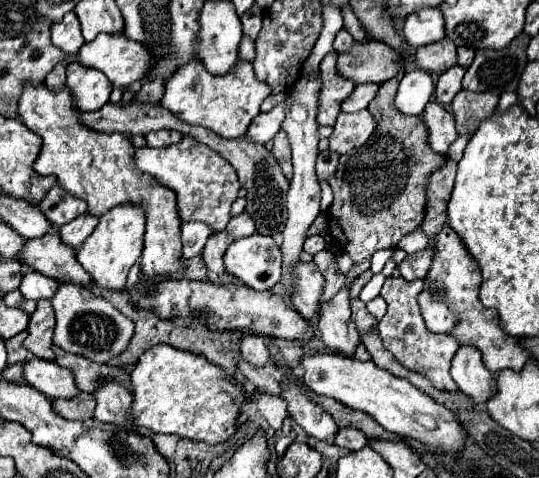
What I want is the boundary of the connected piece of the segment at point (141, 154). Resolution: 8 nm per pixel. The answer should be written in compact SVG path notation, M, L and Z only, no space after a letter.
M184 136L182 142L170 148L140 148L136 152L136 166L176 192L178 216L182 222L200 220L214 232L224 230L230 222L230 206L240 190L236 170L218 152L200 144L196 138Z

